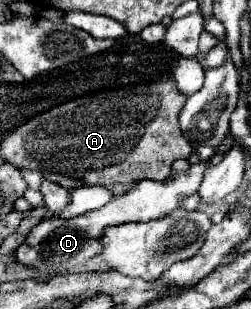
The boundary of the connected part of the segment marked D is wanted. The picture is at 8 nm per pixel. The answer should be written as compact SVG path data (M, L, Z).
M230 133L224 135L224 139L214 147L214 155L210 159L202 159L202 161L190 165L186 171L172 171L172 175L168 175L168 179L164 179L164 181L152 181L152 179L134 181L134 185L126 193L114 197L100 209L86 211L72 219L42 219L38 225L34 225L30 229L26 241L16 249L18 263L32 265L32 267L40 269L44 275L68 273L68 271L84 265L88 259L100 255L100 251L104 251L102 237L110 225L122 225L122 223L132 223L132 221L148 223L148 221L164 219L164 217L172 215L172 211L182 207L182 203L198 191L206 169L214 165L212 159L224 157L230 151L232 141L234 139Z

